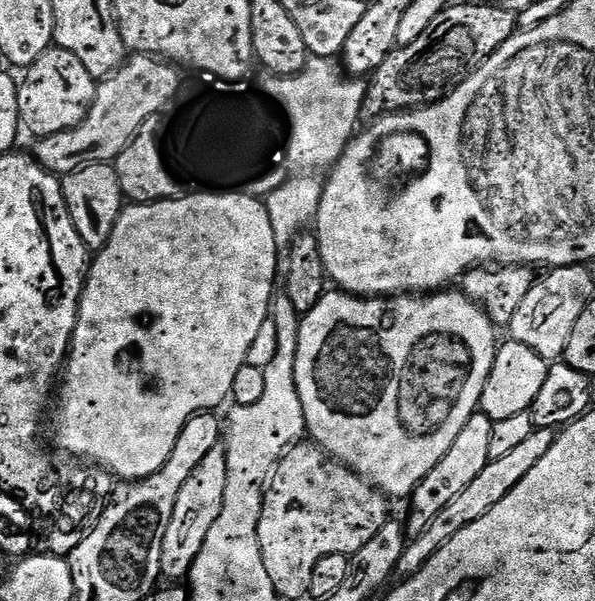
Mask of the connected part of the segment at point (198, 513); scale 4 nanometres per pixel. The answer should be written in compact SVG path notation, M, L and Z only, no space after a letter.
M219 444L211 447L211 452L207 455L203 455L199 467L195 467L195 471L191 471L187 483L183 483L183 487L179 487L179 499L175 499L175 507L171 511L171 523L167 523L167 535L163 535L163 555L159 555L161 575L166 582L181 583L188 578L195 559L199 559L199 551L203 551L203 542L207 540L211 526L215 524L215 519L219 519L219 511L223 511L223 494L225 492L227 492L227 455L224 444Z

